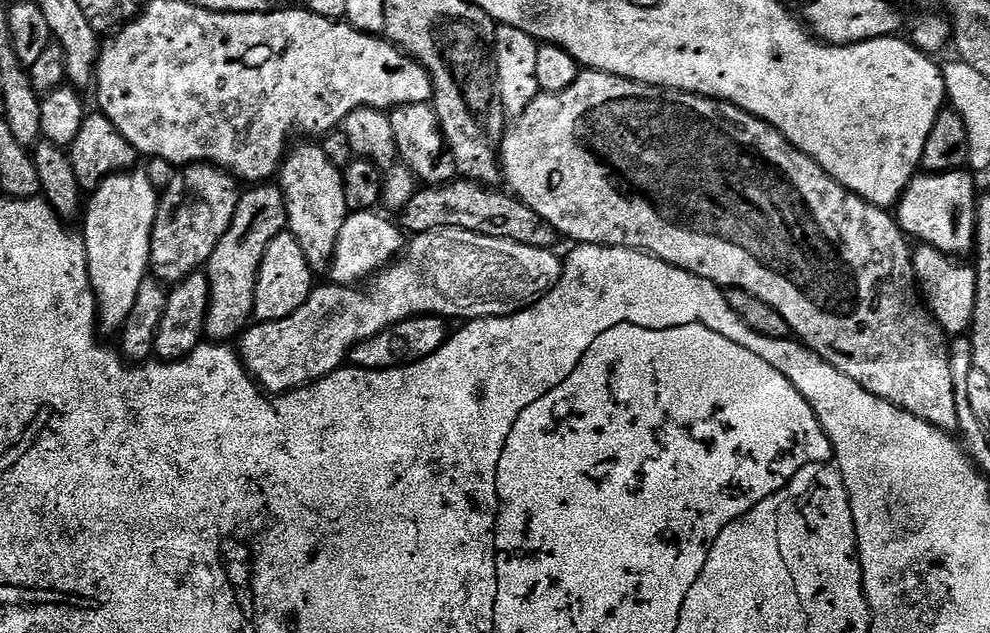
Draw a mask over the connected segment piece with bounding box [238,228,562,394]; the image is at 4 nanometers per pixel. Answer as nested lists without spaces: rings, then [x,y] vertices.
[[[443,228],[442,230],[434,230],[433,232],[415,233],[407,241],[406,251],[395,262],[386,268],[381,268],[376,273],[374,279],[367,285],[368,292],[363,292],[360,286],[345,286],[342,284],[325,283],[325,288],[320,286],[313,287],[312,292],[306,298],[306,302],[302,306],[298,306],[298,310],[294,310],[294,314],[290,314],[281,320],[274,322],[256,322],[251,325],[239,337],[238,355],[244,362],[244,368],[248,371],[248,375],[256,381],[257,385],[265,393],[283,394],[285,392],[294,392],[297,388],[307,388],[308,385],[314,383],[315,380],[326,378],[332,372],[338,371],[347,361],[348,356],[354,350],[354,346],[358,346],[358,342],[366,342],[366,338],[374,338],[374,334],[382,334],[382,330],[386,330],[390,326],[394,326],[403,320],[410,320],[418,316],[434,315],[443,316],[445,318],[453,318],[457,316],[460,322],[469,320],[483,320],[486,316],[512,316],[516,312],[521,312],[523,308],[528,308],[531,304],[536,303],[541,296],[544,296],[560,281],[560,273],[562,271],[561,257],[556,257],[557,253],[550,248],[535,248],[534,246],[526,246],[522,242],[510,242],[506,238],[490,238],[482,234],[474,234],[470,230],[458,230],[457,228]]]

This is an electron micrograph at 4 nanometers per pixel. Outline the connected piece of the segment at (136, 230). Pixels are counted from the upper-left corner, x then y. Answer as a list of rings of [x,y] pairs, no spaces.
[[[129,170],[118,172],[115,176],[106,178],[91,193],[89,202],[82,212],[84,220],[84,232],[82,239],[86,250],[86,262],[90,274],[90,286],[96,295],[96,314],[98,317],[98,328],[101,333],[119,333],[124,327],[126,317],[134,306],[142,282],[150,274],[150,242],[154,230],[154,218],[158,214],[160,198],[158,188],[152,185],[152,180],[141,170]]]

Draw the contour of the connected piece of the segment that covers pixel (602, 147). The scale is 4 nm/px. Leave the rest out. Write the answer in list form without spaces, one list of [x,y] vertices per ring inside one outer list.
[[[584,70],[581,71],[580,77],[576,79],[572,86],[566,86],[566,90],[541,92],[540,95],[534,98],[534,102],[530,102],[530,106],[526,106],[526,110],[520,116],[511,121],[510,127],[504,133],[504,141],[500,144],[500,171],[503,183],[505,185],[508,183],[506,185],[507,191],[526,206],[530,206],[530,210],[534,210],[539,214],[547,224],[554,226],[561,237],[569,236],[572,242],[576,244],[600,244],[603,248],[632,248],[635,252],[649,252],[650,255],[657,256],[659,260],[666,261],[670,266],[686,270],[698,278],[706,278],[710,282],[719,284],[725,290],[741,288],[743,292],[748,292],[752,296],[757,296],[762,302],[766,302],[766,306],[774,306],[774,310],[778,310],[778,314],[782,314],[782,318],[786,318],[789,333],[799,343],[830,361],[838,370],[842,370],[842,374],[846,374],[846,378],[854,378],[854,382],[858,382],[858,386],[862,386],[870,394],[874,394],[878,398],[882,398],[886,402],[914,414],[914,418],[922,418],[922,422],[926,422],[938,430],[949,434],[956,434],[956,431],[959,430],[962,404],[958,399],[958,380],[952,377],[952,356],[948,353],[950,340],[944,329],[940,327],[931,312],[928,311],[922,299],[922,293],[916,283],[916,271],[912,265],[913,249],[908,248],[908,244],[910,245],[909,237],[904,235],[895,215],[889,209],[867,204],[865,200],[843,188],[837,180],[830,178],[830,174],[826,174],[826,170],[822,170],[822,166],[818,166],[818,162],[814,162],[806,154],[802,154],[802,150],[798,150],[793,146],[777,128],[772,128],[764,120],[758,119],[757,116],[751,116],[749,112],[744,112],[741,108],[736,108],[725,101],[712,100],[709,96],[698,96],[695,92],[678,92],[674,88],[655,88],[653,84],[639,84],[636,80],[611,76],[608,72]]]

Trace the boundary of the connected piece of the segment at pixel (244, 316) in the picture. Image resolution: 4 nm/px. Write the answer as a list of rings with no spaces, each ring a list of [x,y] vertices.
[[[265,182],[249,187],[248,193],[236,201],[230,230],[222,234],[222,242],[210,254],[206,275],[210,282],[210,306],[204,323],[207,339],[212,342],[232,342],[249,327],[253,319],[256,275],[262,266],[266,246],[288,227],[284,192],[275,183]]]

